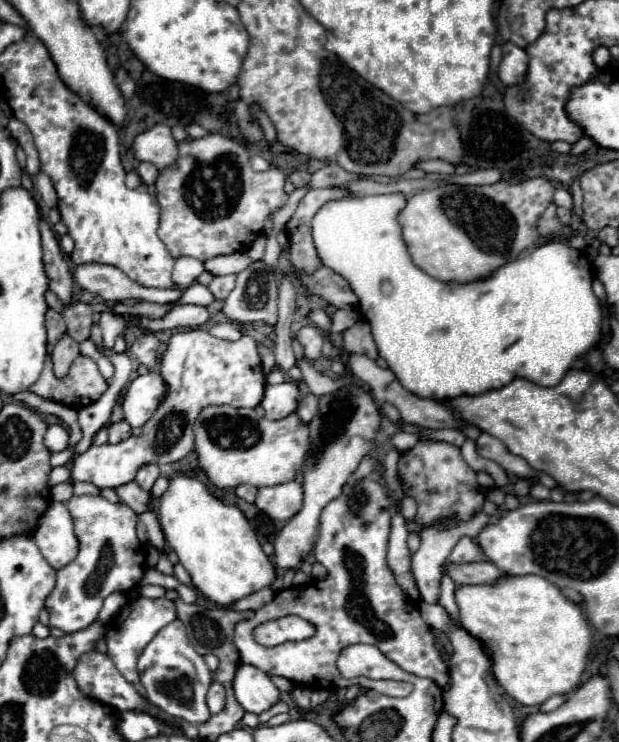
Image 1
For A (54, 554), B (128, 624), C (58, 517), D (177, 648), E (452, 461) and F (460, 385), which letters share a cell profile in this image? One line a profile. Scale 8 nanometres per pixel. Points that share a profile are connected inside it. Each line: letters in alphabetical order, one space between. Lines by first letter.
A C
B
D
E
F

